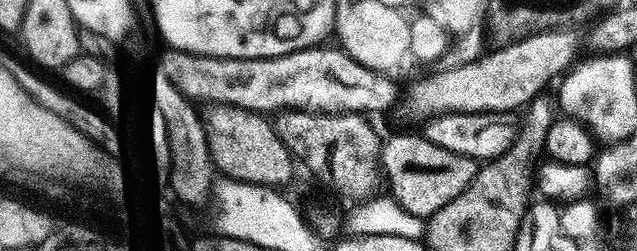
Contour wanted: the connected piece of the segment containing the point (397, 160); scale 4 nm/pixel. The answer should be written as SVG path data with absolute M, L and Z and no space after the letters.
M423 133L396 134L392 139L385 141L381 151L383 171L386 173L386 180L392 184L391 197L400 202L408 212L414 212L419 218L428 220L433 214L438 213L446 204L450 204L456 197L466 192L470 184L476 178L478 162L475 158L467 158L458 152L450 152L450 148L440 148L430 140L424 138Z

